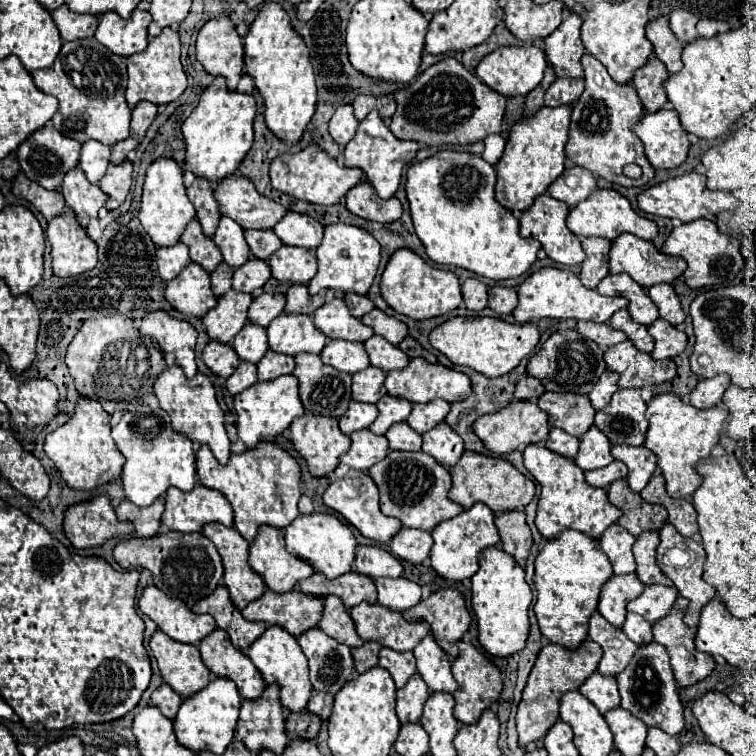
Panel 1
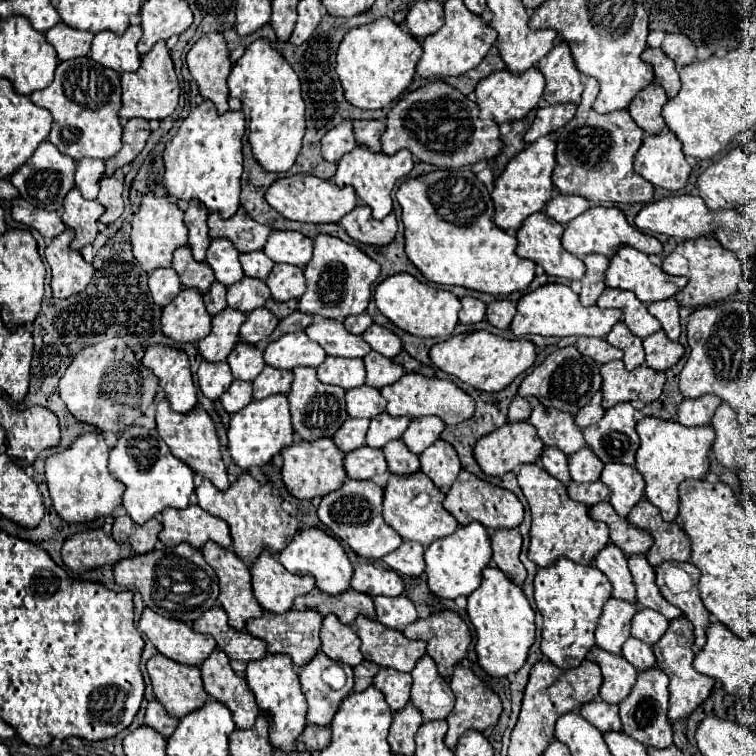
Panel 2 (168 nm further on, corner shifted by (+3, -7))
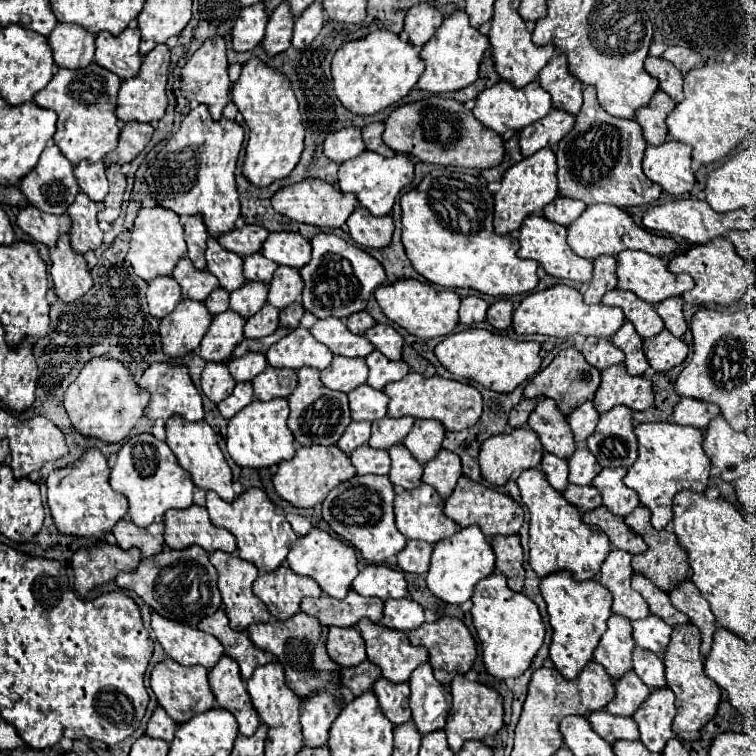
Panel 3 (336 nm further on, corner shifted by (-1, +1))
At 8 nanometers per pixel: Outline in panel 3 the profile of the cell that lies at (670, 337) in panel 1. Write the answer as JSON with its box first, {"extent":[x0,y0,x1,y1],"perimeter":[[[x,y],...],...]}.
{"extent":[642,329,688,373],"perimeter":[[[666,329],[656,337],[646,339],[642,349],[646,353],[650,367],[660,373],[670,371],[688,357],[688,345],[682,339],[672,337],[672,333],[668,333]]]}

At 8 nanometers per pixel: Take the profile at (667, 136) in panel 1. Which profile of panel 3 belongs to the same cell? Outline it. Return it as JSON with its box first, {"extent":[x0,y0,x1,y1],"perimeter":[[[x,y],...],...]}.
{"extent":[644,139,694,195],"perimeter":[[[668,139],[658,147],[646,147],[644,175],[670,195],[682,195],[694,187],[692,149]]]}

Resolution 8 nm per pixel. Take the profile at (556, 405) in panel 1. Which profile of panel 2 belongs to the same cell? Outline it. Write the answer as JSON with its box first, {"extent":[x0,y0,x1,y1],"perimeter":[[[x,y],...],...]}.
{"extent":[528,405,586,455],"perimeter":[[[536,405],[528,421],[536,427],[538,437],[542,439],[546,447],[550,445],[560,447],[566,455],[572,455],[580,451],[582,447],[586,447],[582,429],[574,423],[574,417],[570,413],[562,413],[556,409],[548,409],[544,405]]]}

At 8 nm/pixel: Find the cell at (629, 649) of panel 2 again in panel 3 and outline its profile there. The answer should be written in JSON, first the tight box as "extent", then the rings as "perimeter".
{"extent":[634,647,666,689],"perimeter":[[[640,647],[634,649],[634,673],[650,687],[650,689],[664,689],[666,677],[664,677],[664,663],[658,655],[652,655],[650,651],[644,651]]]}

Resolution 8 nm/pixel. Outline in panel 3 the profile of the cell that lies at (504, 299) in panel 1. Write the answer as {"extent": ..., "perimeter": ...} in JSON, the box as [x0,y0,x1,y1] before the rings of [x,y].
{"extent":[486,299,512,329],"perimeter":[[[500,299],[494,305],[490,305],[486,321],[494,327],[494,329],[506,329],[512,323],[512,301],[508,299]]]}

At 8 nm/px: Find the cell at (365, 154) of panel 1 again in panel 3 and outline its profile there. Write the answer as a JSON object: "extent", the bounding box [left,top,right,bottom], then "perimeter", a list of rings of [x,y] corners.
{"extent":[338,151,414,217],"perimeter":[[[364,151],[356,159],[350,159],[344,165],[340,165],[338,189],[342,193],[354,193],[362,207],[366,207],[372,215],[382,217],[392,211],[394,199],[406,185],[412,183],[412,179],[414,179],[414,163],[410,161],[410,155],[398,153],[396,157],[388,159],[372,151]]]}

